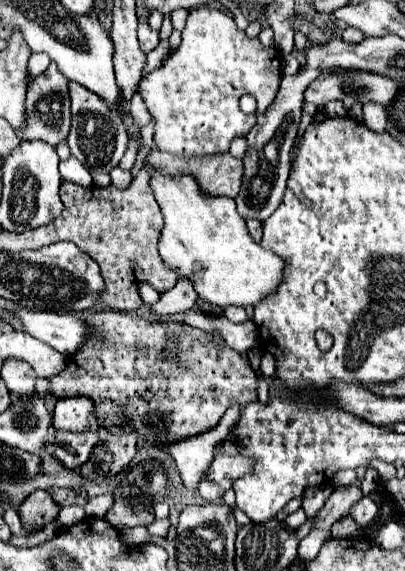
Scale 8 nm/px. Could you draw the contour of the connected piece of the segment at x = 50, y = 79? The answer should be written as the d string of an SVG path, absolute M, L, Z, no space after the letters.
M54 64L48 66L48 70L28 82L28 92L26 92L26 122L22 128L22 140L34 142L42 140L50 146L58 146L68 140L70 132L70 98L68 98L68 80L58 72Z

